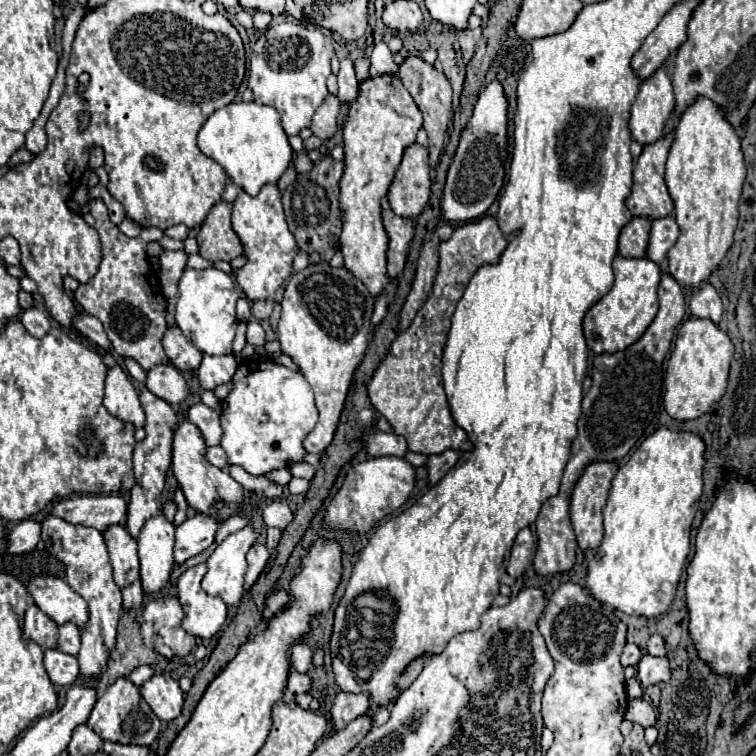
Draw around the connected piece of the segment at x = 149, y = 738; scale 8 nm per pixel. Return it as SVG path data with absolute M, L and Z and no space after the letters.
M118 678L98 698L86 724L92 726L92 730L102 740L110 740L110 742L118 742L118 744L138 744L138 746L150 746L158 738L160 726L162 726L162 722L154 716L154 712L142 700L140 690L128 678Z

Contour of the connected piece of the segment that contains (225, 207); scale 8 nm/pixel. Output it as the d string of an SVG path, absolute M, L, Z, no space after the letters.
M220 202L208 214L204 226L198 230L198 246L200 254L212 262L218 260L234 260L244 254L242 242L232 228L232 204Z

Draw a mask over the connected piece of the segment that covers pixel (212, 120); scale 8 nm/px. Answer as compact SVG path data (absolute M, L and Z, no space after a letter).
M232 102L216 110L198 132L198 148L216 160L228 178L250 196L256 196L266 184L276 184L292 162L292 148L282 130L278 112L270 106L258 106L256 102Z

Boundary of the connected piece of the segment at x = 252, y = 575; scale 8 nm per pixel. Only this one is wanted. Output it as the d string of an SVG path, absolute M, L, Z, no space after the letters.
M256 542L250 548L250 552L248 552L248 572L246 572L246 582L244 582L244 588L246 590L258 580L258 576L264 570L268 558L270 558L270 552L268 552L268 548L264 544L258 544Z

